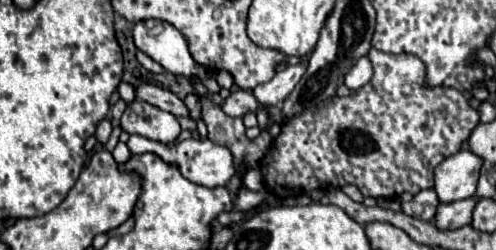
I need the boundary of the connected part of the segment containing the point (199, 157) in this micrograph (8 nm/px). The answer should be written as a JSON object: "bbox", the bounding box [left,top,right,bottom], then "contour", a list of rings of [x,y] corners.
{"bbox":[126,136,236,188],"contour":[[[130,136],[130,140],[126,142],[130,152],[132,154],[156,154],[158,158],[162,158],[164,162],[174,162],[178,164],[180,172],[184,178],[200,184],[200,186],[206,186],[206,188],[218,188],[218,186],[226,186],[228,180],[232,180],[232,176],[236,174],[236,166],[234,166],[234,156],[228,148],[220,146],[220,144],[214,144],[212,140],[184,140],[182,144],[160,144],[160,142],[154,142],[154,140],[148,140],[148,138],[142,138],[142,136]]]}

